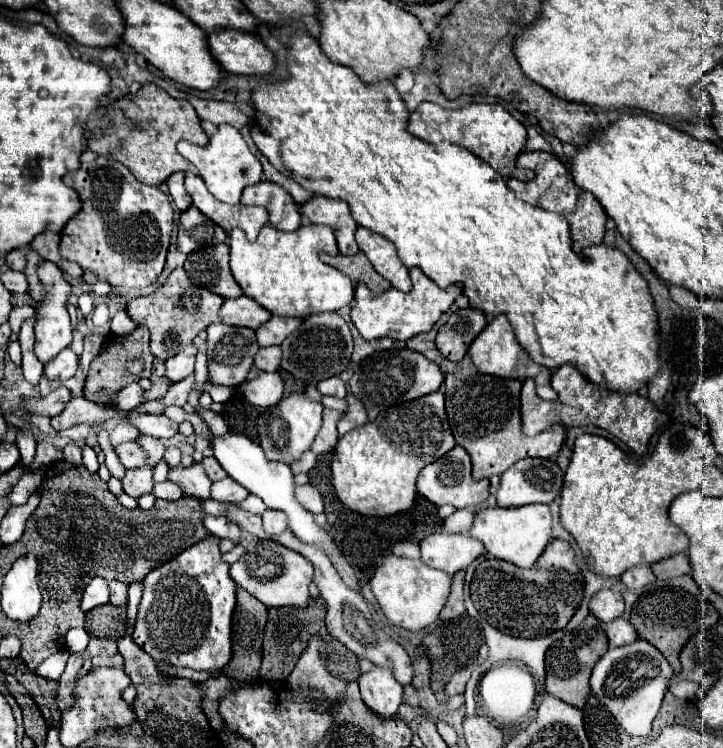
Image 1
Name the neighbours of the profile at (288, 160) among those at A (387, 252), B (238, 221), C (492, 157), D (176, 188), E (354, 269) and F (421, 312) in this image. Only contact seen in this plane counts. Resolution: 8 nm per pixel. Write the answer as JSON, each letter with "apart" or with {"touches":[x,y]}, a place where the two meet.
{"A":{"touches":[389,240]},"B":"apart","C":{"touches":[453,143]},"D":"apart","E":"apart","F":{"touches":[434,281]}}

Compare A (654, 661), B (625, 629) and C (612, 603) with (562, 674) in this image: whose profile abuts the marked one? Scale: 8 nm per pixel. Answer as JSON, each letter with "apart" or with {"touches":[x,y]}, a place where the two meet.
{"A":{"touches":[594,666]},"B":{"touches":[605,634]},"C":{"touches":[596,617]}}

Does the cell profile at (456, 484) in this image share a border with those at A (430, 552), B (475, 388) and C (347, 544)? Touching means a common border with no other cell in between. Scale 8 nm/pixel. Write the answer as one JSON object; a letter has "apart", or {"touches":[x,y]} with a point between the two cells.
{"A":"apart","B":{"touches":[469,458]},"C":{"touches":[428,500]}}

